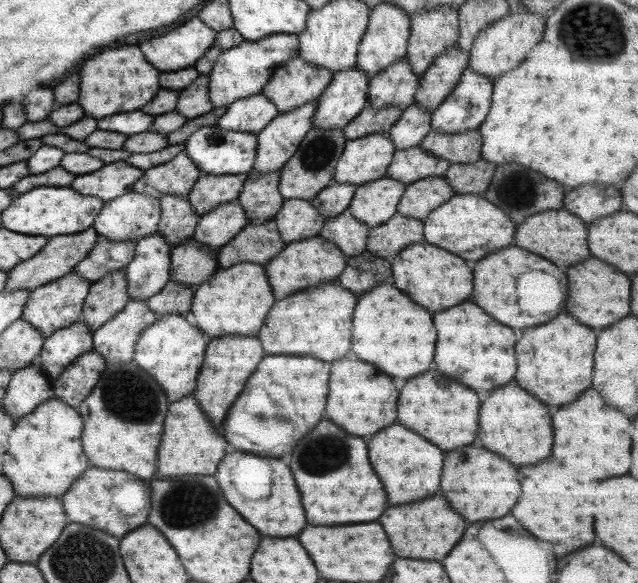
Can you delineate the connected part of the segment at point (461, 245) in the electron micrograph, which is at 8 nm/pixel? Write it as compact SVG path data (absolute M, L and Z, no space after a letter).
M470 193L454 194L448 201L442 202L437 209L422 222L423 240L430 246L446 250L470 263L482 259L484 255L492 253L494 249L506 247L512 243L514 225L512 221L480 195Z

